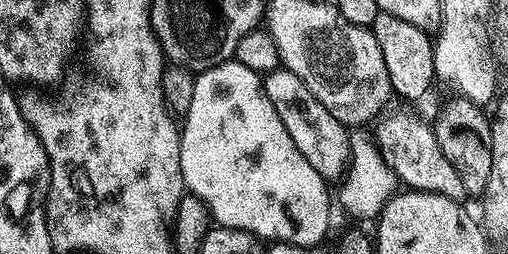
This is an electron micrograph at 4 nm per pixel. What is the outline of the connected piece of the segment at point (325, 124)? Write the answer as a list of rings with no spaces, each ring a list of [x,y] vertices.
[[[277,68],[263,75],[262,81],[270,104],[274,104],[274,112],[282,116],[282,124],[286,124],[286,132],[290,132],[290,140],[298,144],[298,152],[302,152],[302,156],[310,160],[314,172],[318,172],[326,180],[333,180],[332,178],[336,177],[339,179],[347,171],[350,161],[349,127],[342,125],[318,101],[314,92],[310,92],[310,88],[306,88],[306,84],[302,84],[302,80],[294,76],[294,72]]]

